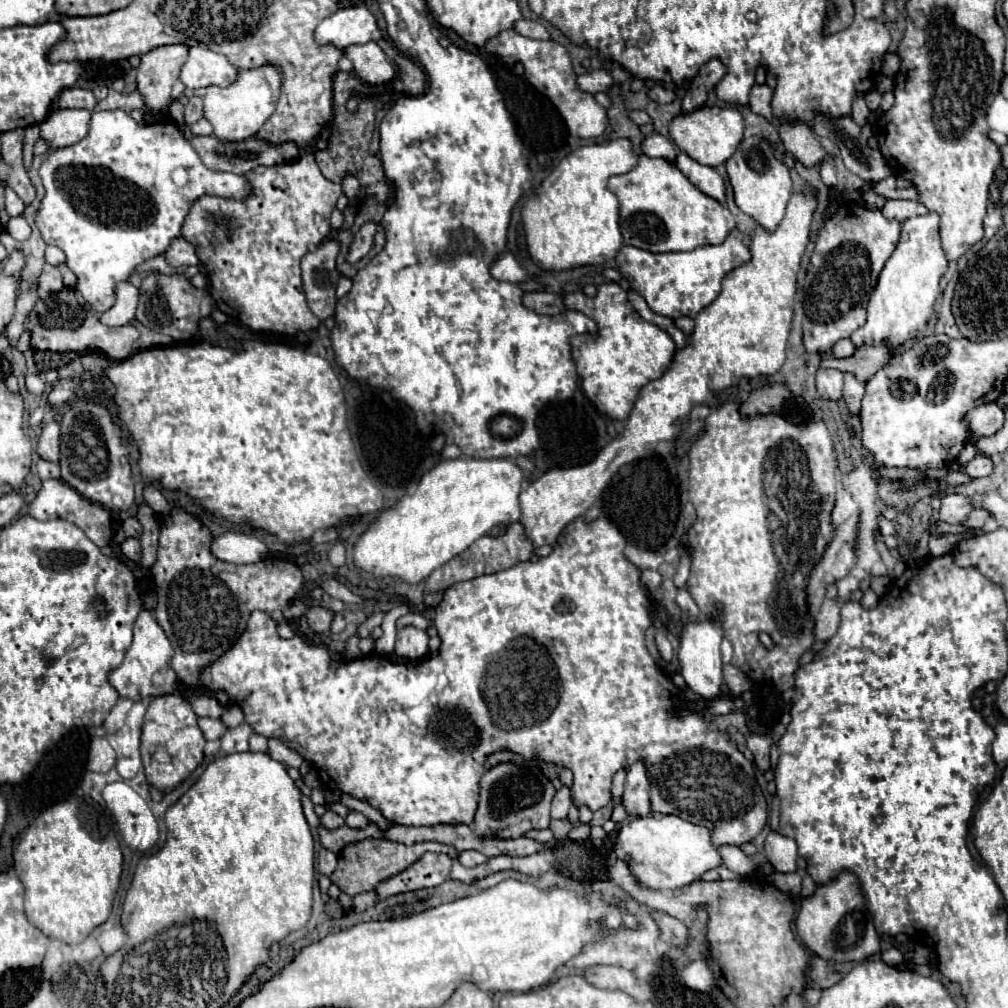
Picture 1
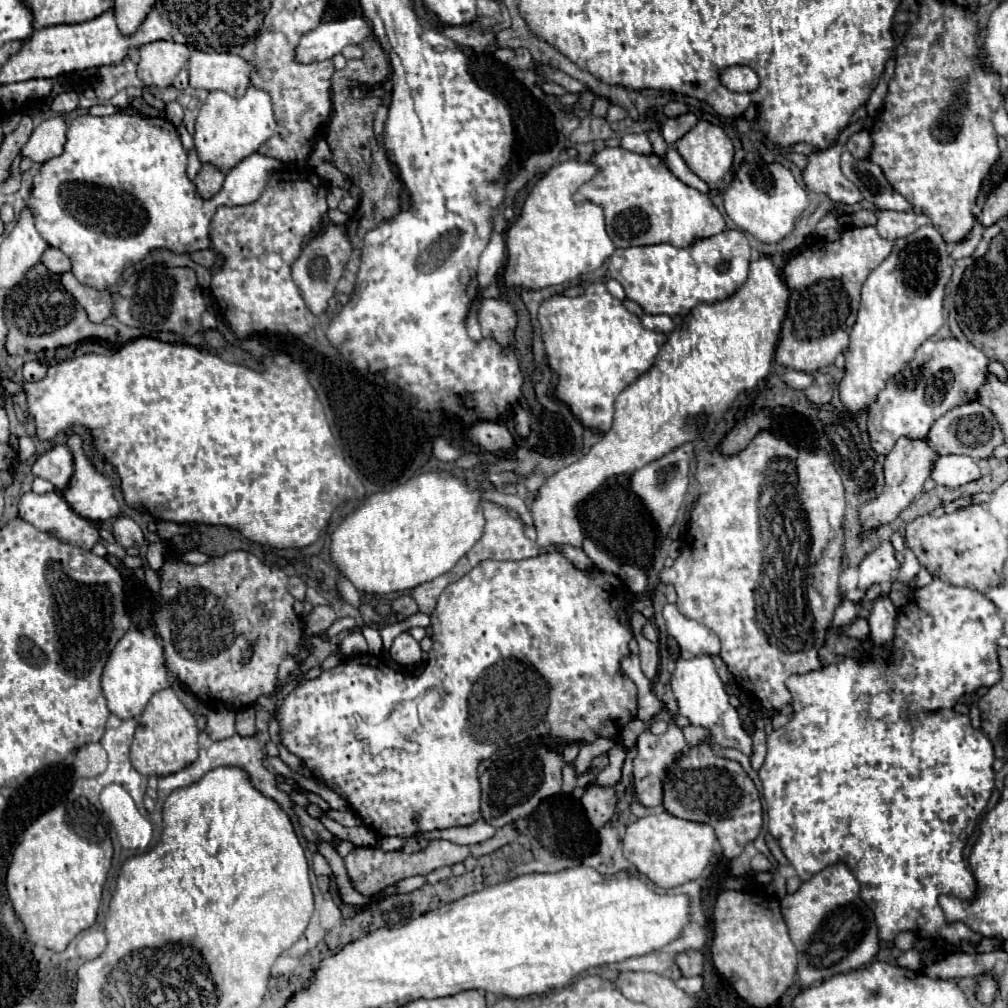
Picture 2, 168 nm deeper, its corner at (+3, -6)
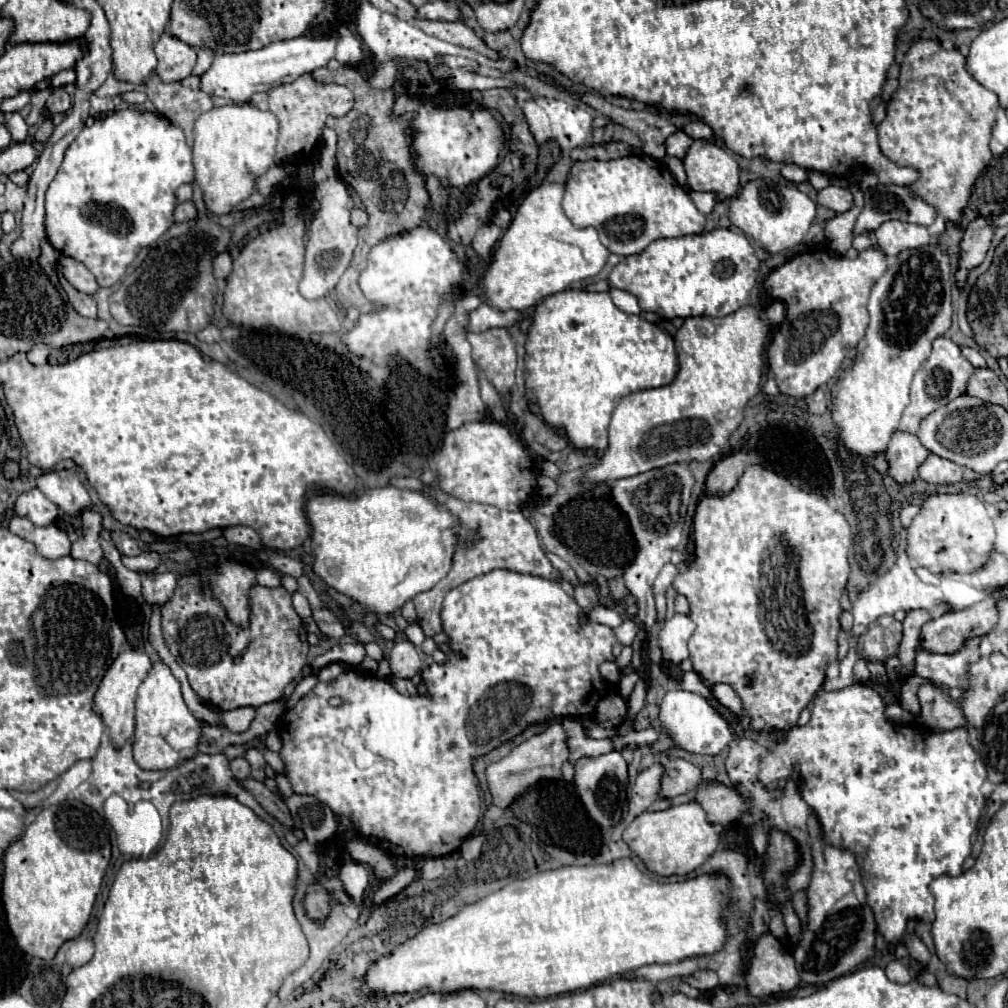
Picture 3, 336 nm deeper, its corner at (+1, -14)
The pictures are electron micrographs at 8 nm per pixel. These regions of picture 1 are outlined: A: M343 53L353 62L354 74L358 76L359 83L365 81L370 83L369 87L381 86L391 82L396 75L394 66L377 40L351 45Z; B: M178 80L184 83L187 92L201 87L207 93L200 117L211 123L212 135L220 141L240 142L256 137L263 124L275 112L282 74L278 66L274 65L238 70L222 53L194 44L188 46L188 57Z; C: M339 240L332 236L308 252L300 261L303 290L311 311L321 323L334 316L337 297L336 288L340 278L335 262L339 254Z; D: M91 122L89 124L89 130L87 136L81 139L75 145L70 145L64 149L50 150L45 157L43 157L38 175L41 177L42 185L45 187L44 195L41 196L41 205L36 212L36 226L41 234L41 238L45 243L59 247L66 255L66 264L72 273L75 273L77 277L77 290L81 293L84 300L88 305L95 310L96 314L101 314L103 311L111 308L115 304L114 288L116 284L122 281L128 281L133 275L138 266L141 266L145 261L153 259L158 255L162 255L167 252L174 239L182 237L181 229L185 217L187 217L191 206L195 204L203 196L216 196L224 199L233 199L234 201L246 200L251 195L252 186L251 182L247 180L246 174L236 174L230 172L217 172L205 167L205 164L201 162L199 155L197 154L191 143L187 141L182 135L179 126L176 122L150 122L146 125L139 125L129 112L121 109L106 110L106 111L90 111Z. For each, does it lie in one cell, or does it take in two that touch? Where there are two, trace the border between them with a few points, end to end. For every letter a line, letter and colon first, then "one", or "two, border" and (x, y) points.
A: one
B: two, border (238, 70), (236, 78), (231, 84), (226, 86), (210, 84), (203, 89)
C: one
D: one

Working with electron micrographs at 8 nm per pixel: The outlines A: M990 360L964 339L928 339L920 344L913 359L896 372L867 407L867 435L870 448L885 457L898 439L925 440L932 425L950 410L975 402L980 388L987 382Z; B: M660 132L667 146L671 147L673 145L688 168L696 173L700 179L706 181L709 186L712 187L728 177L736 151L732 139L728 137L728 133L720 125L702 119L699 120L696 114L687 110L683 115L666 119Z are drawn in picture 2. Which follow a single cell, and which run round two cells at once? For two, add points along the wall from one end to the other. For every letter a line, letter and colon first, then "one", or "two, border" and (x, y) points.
A: one
B: two, border (698, 119), (693, 126), (672, 144)

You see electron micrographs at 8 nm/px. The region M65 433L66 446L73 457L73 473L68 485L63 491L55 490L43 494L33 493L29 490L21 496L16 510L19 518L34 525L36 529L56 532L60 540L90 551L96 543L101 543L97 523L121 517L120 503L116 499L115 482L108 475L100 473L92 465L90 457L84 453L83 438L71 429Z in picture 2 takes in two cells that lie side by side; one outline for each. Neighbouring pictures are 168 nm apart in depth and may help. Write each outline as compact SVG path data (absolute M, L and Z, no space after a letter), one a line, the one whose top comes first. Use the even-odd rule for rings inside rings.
M71 429L66 433L66 446L70 450L73 457L73 473L69 479L68 485L61 491L64 499L68 501L69 505L78 513L86 517L89 521L95 523L104 522L117 517L121 517L120 503L116 499L116 489L114 489L115 482L108 475L100 473L94 465L90 457L84 453L84 447L82 446L84 441L78 433L74 433Z
M29 490L29 492L25 492L21 496L19 503L17 503L16 510L19 518L34 525L36 529L46 532L56 532L56 535L59 536L60 540L75 544L77 547L81 547L84 550L90 551L96 543L101 543L97 523L89 521L82 515L78 515L69 505L68 501L64 499L61 491L55 490L38 494Z

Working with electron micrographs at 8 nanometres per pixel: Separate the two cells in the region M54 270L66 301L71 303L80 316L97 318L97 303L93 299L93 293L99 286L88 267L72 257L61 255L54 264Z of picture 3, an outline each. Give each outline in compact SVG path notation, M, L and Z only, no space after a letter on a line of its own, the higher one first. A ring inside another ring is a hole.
M61 255L56 264L57 267L61 268L64 277L77 291L93 296L93 293L98 290L99 286L97 286L96 278L88 267L80 263L80 261Z
M54 264L54 270L60 280L61 288L63 288L64 295L66 296L66 301L71 303L71 306L74 307L80 316L97 318L97 303L95 303L93 296L85 295L85 293L77 291L64 277L61 268L57 267L57 264Z

